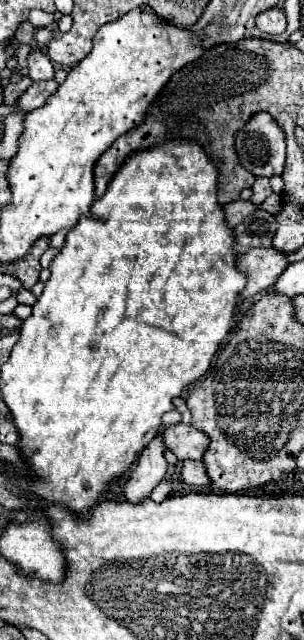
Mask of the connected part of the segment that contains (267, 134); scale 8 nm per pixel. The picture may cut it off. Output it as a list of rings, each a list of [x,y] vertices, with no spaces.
[[[259,111],[235,135],[235,151],[239,163],[255,177],[281,175],[285,165],[285,133],[269,113]]]

